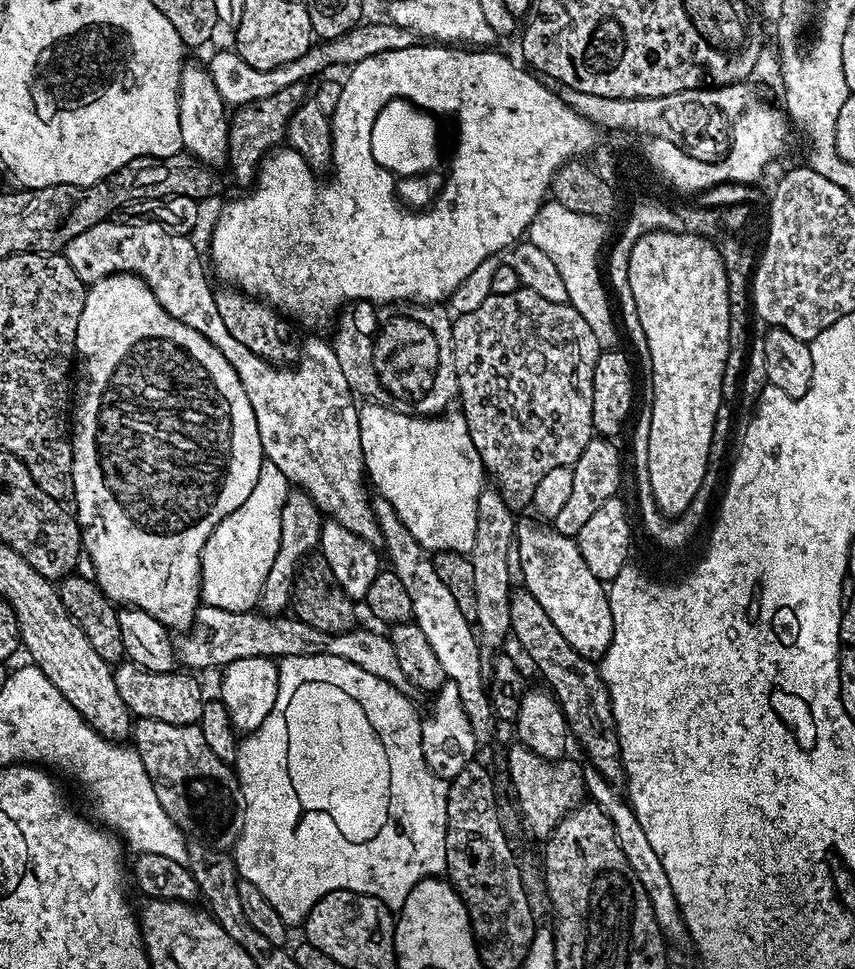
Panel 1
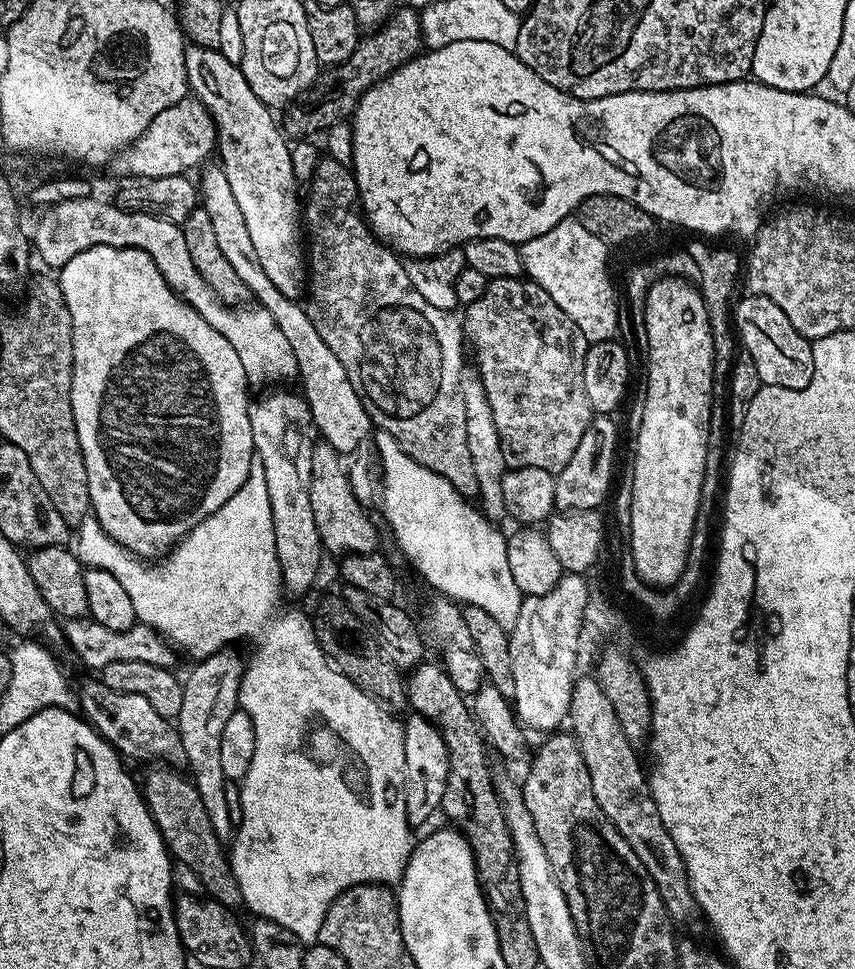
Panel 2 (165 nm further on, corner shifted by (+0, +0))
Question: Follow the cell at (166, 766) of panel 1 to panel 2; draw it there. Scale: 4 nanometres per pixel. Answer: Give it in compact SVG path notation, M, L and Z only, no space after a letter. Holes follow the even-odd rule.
M92 678L78 688L78 708L83 719L115 748L121 757L133 756L148 762L176 762L181 759L180 733L169 717L158 714L142 694L115 692L99 678Z

